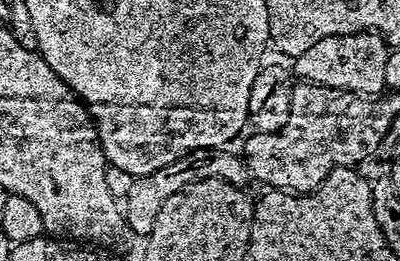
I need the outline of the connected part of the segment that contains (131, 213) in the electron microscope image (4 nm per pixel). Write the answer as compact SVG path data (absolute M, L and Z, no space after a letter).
M227 146L194 149L190 154L178 157L178 161L170 161L170 165L162 165L162 169L154 169L154 173L135 176L130 189L122 196L122 210L127 230L140 231L140 233L150 230L158 217L158 209L162 209L166 197L174 197L174 193L178 193L178 189L182 189L187 183L213 179L226 181L241 189L247 188L247 183L253 182L252 170L237 152L235 155L228 150L232 149Z

